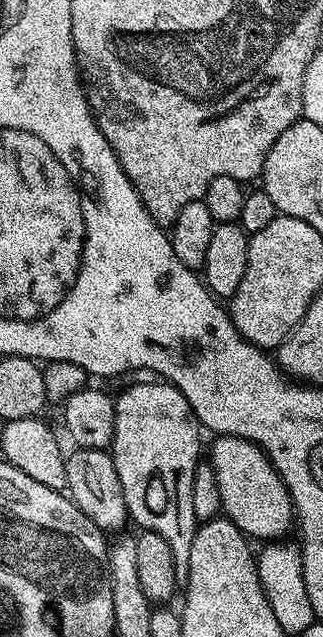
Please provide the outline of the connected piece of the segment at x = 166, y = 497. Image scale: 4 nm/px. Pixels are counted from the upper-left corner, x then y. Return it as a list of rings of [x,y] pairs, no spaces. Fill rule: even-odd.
[[[158,383],[162,385],[130,385],[122,394],[117,394],[114,410],[116,411],[116,423],[114,424],[114,443],[112,446],[112,456],[114,458],[114,466],[116,467],[116,475],[120,479],[120,487],[124,491],[124,503],[126,511],[131,522],[138,524],[139,530],[148,532],[156,532],[161,538],[168,543],[169,550],[172,551],[172,558],[175,560],[175,575],[178,579],[185,578],[188,571],[188,555],[192,551],[192,539],[196,522],[194,520],[194,512],[192,511],[192,479],[196,467],[200,463],[198,457],[198,433],[200,434],[200,426],[197,417],[194,416],[192,407],[188,403],[188,399],[179,391],[175,385],[169,383]]]

